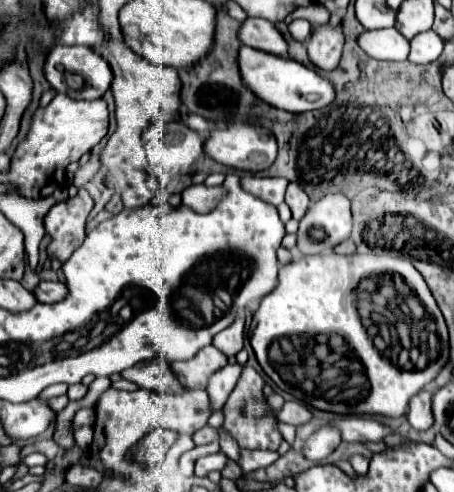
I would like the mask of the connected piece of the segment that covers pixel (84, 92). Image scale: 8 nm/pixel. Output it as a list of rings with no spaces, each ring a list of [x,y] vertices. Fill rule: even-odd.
[[[55,45],[45,63],[45,77],[55,91],[63,91],[75,99],[99,99],[111,89],[113,71],[107,61],[95,49],[89,47],[67,47]],[[63,73],[77,73],[85,79],[81,91],[65,87]]]

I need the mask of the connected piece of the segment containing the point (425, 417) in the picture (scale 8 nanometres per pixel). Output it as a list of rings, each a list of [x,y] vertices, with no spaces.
[[[421,391],[409,401],[409,425],[417,431],[425,431],[433,425],[433,415],[431,415],[431,391]]]

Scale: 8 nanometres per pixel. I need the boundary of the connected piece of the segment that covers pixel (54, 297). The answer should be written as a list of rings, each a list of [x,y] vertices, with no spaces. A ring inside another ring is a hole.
[[[41,281],[35,289],[39,303],[57,303],[67,297],[67,285],[61,281]]]

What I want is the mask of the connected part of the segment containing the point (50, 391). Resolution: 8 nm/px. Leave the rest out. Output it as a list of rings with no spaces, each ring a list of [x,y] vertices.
[[[65,383],[55,384],[47,387],[45,390],[43,390],[39,397],[42,399],[50,399],[52,397],[60,396],[63,394],[66,394],[68,390],[68,385]]]

